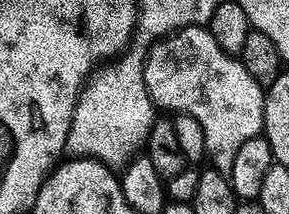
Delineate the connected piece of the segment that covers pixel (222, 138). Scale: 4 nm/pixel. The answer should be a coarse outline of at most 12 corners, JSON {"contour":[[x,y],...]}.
{"contour":[[206,26],[156,39],[156,108],[197,117],[230,172],[263,130],[264,88]]}

